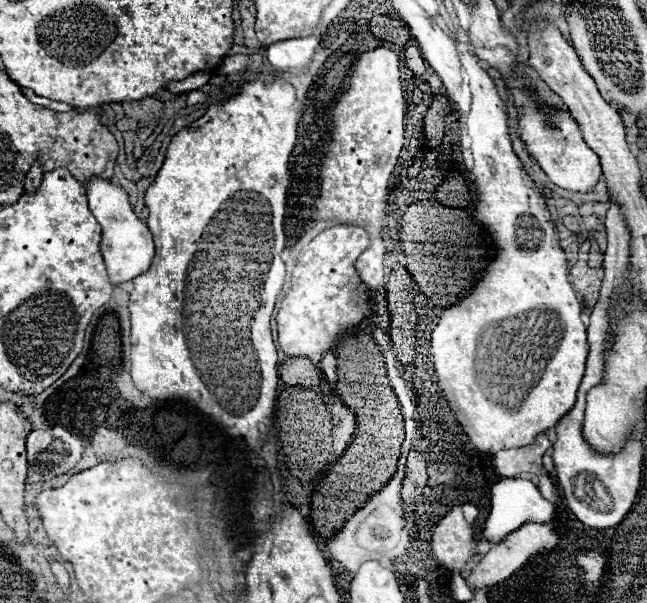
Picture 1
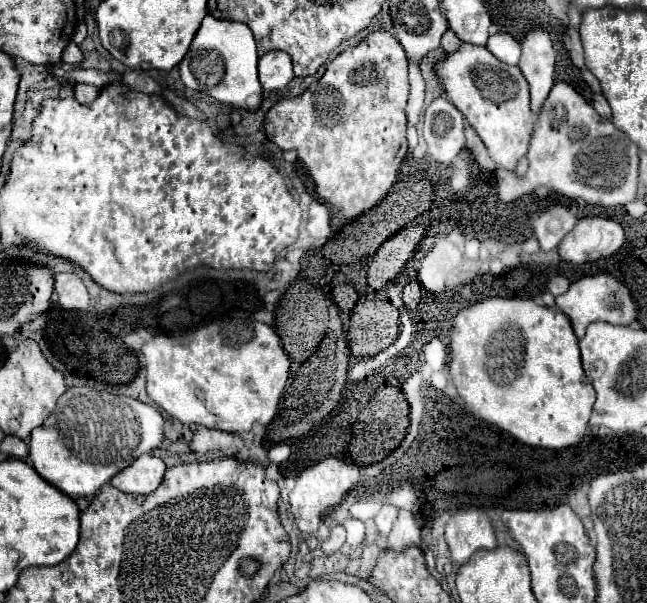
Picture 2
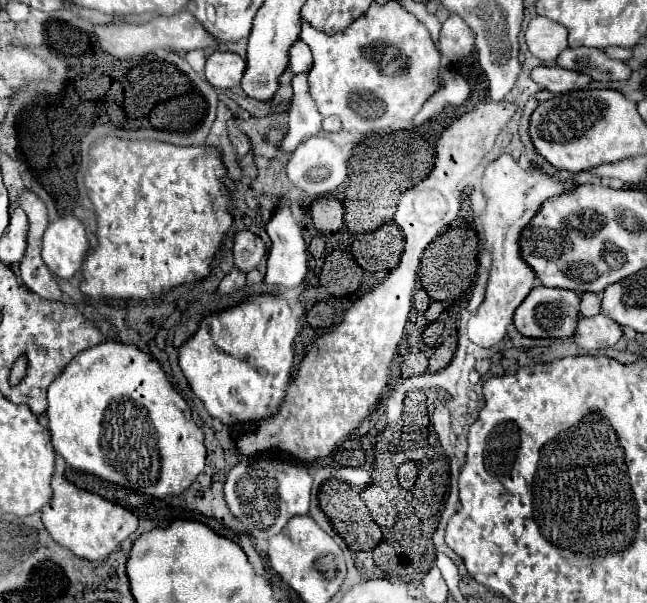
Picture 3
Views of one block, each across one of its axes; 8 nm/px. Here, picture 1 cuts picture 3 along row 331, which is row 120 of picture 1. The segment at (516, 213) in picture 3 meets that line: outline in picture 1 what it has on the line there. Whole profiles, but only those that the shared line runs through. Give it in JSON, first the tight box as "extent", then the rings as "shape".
{"extent":[430,66,588,454],"shape":[[[480,66],[470,72],[470,88],[472,88],[472,110],[466,128],[472,140],[472,154],[474,154],[472,172],[476,176],[474,178],[476,204],[472,208],[472,218],[478,220],[478,224],[488,232],[494,246],[494,258],[488,262],[490,266],[486,266],[482,280],[474,286],[474,290],[470,290],[468,302],[466,298],[462,298],[458,304],[442,312],[438,320],[440,326],[432,328],[430,332],[432,338],[430,350],[432,354],[440,356],[436,358],[438,364],[434,364],[438,378],[436,384],[440,388],[444,384],[442,376],[460,376],[458,392],[448,392],[450,396],[448,404],[456,412],[472,444],[482,452],[496,454],[498,450],[504,448],[532,444],[538,434],[546,432],[548,428],[554,428],[558,420],[574,406],[576,392],[586,368],[588,342],[586,342],[586,326],[580,320],[582,304],[578,302],[566,278],[568,260],[564,250],[560,248],[558,232],[546,206],[546,196],[538,194],[538,186],[526,174],[522,162],[512,150],[512,142],[508,134],[506,102],[502,100],[494,80]]]}

